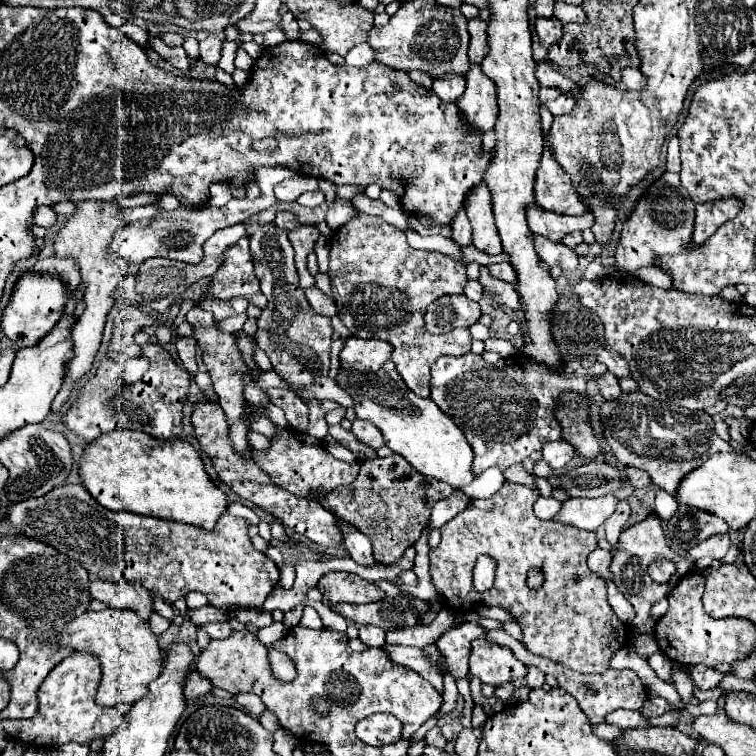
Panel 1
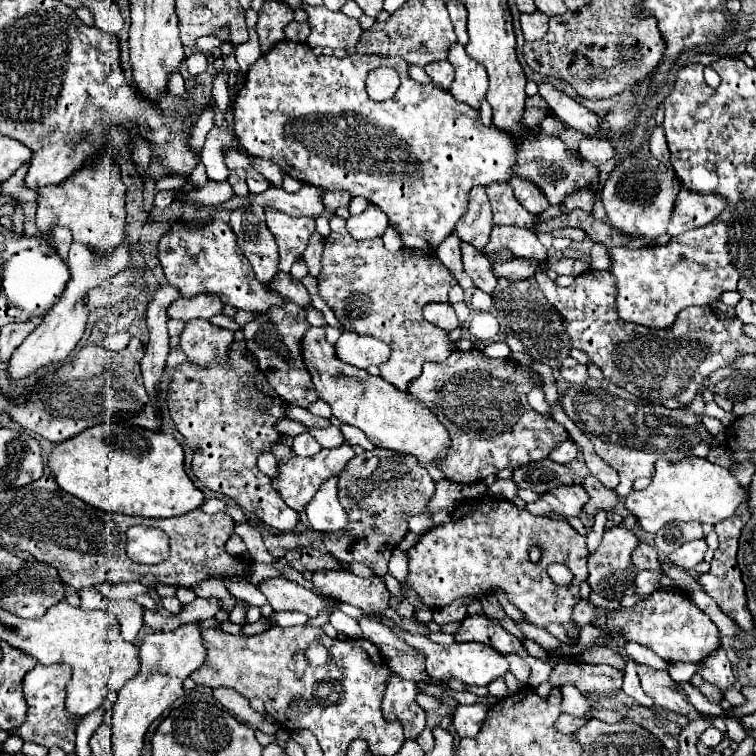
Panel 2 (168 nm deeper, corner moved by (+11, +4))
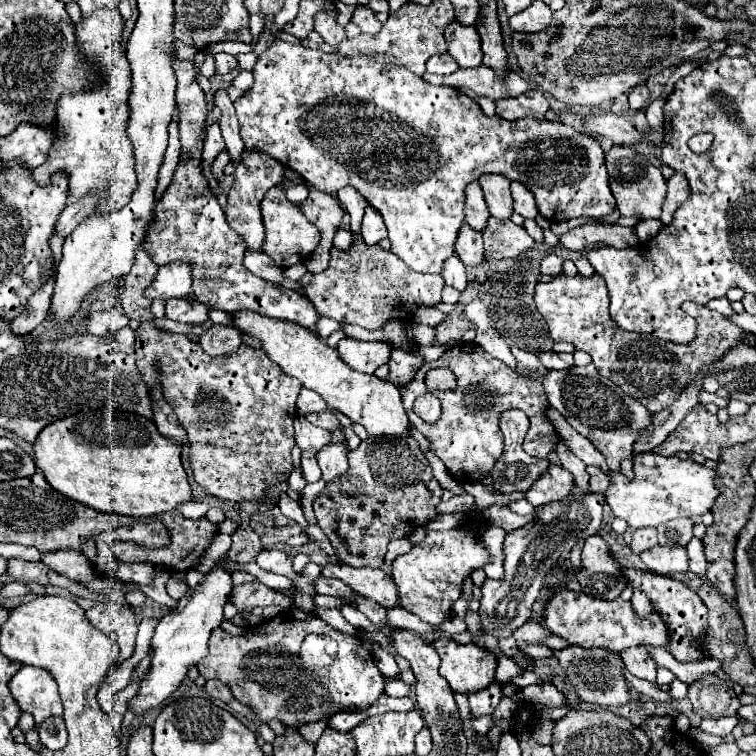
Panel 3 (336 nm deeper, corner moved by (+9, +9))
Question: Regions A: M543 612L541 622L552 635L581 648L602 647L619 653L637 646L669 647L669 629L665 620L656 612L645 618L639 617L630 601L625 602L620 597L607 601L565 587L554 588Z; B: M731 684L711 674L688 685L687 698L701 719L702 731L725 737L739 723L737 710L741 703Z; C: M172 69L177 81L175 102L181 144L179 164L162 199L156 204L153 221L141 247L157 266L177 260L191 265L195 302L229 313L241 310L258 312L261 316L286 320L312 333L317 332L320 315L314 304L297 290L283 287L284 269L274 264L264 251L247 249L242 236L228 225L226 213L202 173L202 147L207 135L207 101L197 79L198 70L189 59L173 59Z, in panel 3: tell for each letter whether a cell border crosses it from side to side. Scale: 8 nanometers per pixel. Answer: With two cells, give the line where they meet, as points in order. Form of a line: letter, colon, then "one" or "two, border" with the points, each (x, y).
A: one
B: two, border (736, 715), (718, 717), (701, 719)
C: two, border (246, 248), (243, 253), (242, 264), (256, 275), (281, 285)

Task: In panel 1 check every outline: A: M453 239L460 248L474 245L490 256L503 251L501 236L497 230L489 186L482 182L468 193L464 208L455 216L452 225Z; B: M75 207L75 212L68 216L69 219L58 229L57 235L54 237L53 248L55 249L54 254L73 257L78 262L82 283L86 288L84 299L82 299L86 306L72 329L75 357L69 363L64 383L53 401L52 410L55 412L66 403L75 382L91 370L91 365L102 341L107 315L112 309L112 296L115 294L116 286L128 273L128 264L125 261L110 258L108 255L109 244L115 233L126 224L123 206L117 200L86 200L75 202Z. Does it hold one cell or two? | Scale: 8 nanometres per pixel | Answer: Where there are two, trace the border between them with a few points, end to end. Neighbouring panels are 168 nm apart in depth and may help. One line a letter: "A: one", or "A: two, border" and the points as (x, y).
A: two, border (464, 208), (464, 213), (471, 227), (472, 243)
B: one

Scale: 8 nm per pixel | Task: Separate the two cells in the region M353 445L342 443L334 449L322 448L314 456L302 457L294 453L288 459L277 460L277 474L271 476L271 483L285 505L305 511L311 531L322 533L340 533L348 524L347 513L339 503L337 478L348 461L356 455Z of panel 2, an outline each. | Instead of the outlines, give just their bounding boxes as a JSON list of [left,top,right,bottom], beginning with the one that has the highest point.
[[271,442,356,512],[305,476,348,533]]

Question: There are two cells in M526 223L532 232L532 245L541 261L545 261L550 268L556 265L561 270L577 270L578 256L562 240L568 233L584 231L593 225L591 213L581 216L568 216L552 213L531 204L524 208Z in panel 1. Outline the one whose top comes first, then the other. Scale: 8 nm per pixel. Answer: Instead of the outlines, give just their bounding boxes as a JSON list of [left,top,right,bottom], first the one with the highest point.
[[524,204,593,242],[532,234,578,270]]

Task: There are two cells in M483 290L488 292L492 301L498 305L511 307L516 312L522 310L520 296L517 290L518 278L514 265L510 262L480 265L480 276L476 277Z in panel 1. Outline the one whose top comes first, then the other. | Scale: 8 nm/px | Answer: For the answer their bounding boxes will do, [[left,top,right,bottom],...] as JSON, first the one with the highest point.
[[487,262,518,285],[476,265,522,312]]

